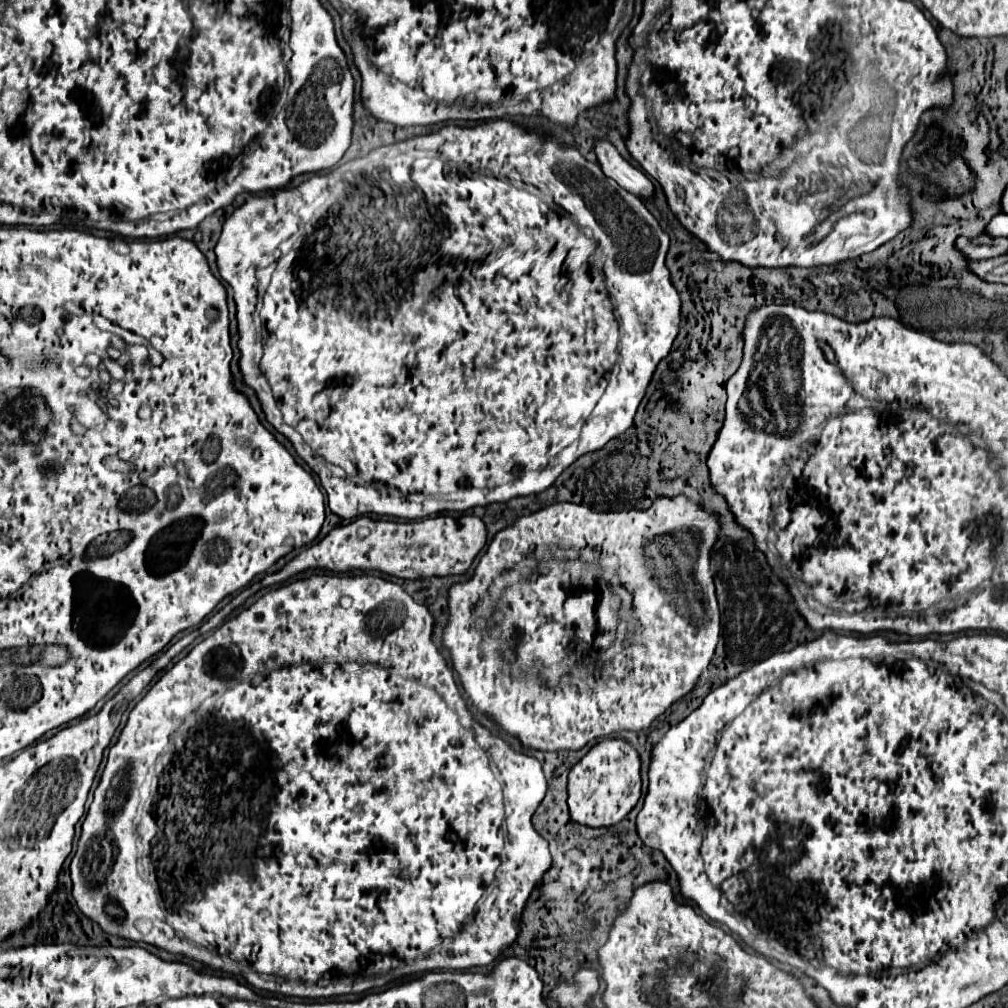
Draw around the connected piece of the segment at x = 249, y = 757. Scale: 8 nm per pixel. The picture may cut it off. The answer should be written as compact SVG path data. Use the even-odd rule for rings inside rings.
M371 574L311 576L305 580L297 580L289 586L281 586L279 590L267 592L247 610L239 612L223 626L219 626L211 636L199 642L185 658L181 658L179 662L175 662L175 666L165 671L157 686L153 684L153 688L135 704L135 708L129 712L125 728L119 734L119 740L109 750L107 766L101 774L101 782L95 790L93 804L85 816L85 826L77 844L77 852L71 860L73 898L79 910L109 934L123 936L133 942L155 944L173 954L191 956L207 966L227 970L231 974L243 976L243 962L247 962L255 968L255 972L245 972L245 980L267 974L279 976L279 986L283 990L301 990L307 988L305 982L329 980L333 984L333 996L337 996L383 986L395 978L409 976L415 972L465 970L473 966L491 964L499 956L501 948L513 944L513 940L517 938L517 926L513 926L515 918L521 914L535 884L551 866L547 840L531 824L531 816L545 796L547 780L543 776L539 760L515 752L474 718L467 708L465 699L457 690L453 672L449 670L445 658L431 642L431 630L433 616L431 612L427 612L425 606L417 604L399 584ZM233 678L243 682L231 682L225 686L225 690L213 694L219 682ZM495 750L497 762L493 758ZM151 764L151 792L143 804L145 818L137 826L133 826L133 820L137 819L139 788L147 776L147 766ZM499 776L503 776L507 784L507 808L513 806L513 810L507 810L507 818L503 804L503 784L499 782ZM503 820L507 822L507 838L503 836ZM489 884L493 884L493 888L489 894L485 894ZM163 898L169 902L169 908L173 908L175 922L167 918L167 908L163 908L161 904ZM481 898L485 898L487 904L481 904ZM393 968L397 968L397 976L377 976Z

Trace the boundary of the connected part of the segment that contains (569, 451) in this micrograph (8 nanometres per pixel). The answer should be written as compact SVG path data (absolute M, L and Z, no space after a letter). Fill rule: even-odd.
M495 120L495 122L487 122L487 124L481 124L481 126L475 126L475 128L461 127L453 123L445 124L443 128L439 130L439 132L425 134L425 136L415 136L415 138L411 138L411 140L395 142L395 144L389 144L389 146L379 146L379 148L371 150L367 156L353 158L353 160L349 160L347 164L333 168L331 176L327 176L327 174L325 174L325 176L313 174L308 178L308 180L301 182L301 184L296 187L281 188L268 193L262 192L251 194L247 197L247 200L245 200L245 204L243 204L243 206L239 206L239 208L235 208L235 212L233 212L233 214L231 214L231 216L229 216L229 218L223 222L223 232L221 232L221 238L219 238L217 246L215 246L215 254L217 254L217 266L219 266L219 272L221 272L221 278L229 282L229 286L233 288L233 296L235 296L236 318L240 334L240 341L238 342L238 348L241 354L239 366L241 367L241 371L244 374L245 381L248 386L256 392L258 399L261 400L261 406L263 406L263 410L265 410L265 416L267 416L269 424L271 424L271 426L275 426L275 430L277 430L277 432L281 432L285 438L289 438L289 440L293 442L293 446L295 446L297 454L299 454L299 456L301 456L301 458L303 458L303 460L309 464L309 468L311 468L311 470L313 470L313 472L319 476L319 482L321 482L321 486L323 486L323 488L325 488L325 492L327 492L327 502L329 502L329 508L331 508L331 510L333 510L337 516L341 516L341 518L347 518L347 520L351 520L351 518L357 518L357 516L361 516L361 514L399 516L399 518L403 519L407 518L408 520L418 520L431 515L433 516L439 513L445 513L447 511L453 512L454 510L456 512L465 512L470 509L471 506L489 504L491 500L495 500L495 502L507 502L507 500L511 500L511 498L515 498L515 496L529 496L529 494L539 494L543 492L545 488L549 488L549 486L555 482L555 478L557 478L557 476L559 476L559 474L561 474L561 472L563 472L567 466L571 466L571 464L573 464L573 462L575 462L579 456L583 456L583 454L587 454L587 452L595 452L595 450L603 448L603 446L605 446L609 440L617 438L617 436L623 434L623 432L625 432L625 430L627 430L631 424L633 424L638 406L645 396L645 390L647 390L647 386L649 386L649 382L651 382L651 376L653 376L653 372L655 372L655 366L657 366L657 364L659 364L659 362L661 362L661 360L663 360L663 358L669 354L669 350L671 350L671 344L673 344L673 340L675 340L675 336L677 336L677 332L679 332L679 308L681 308L681 298L679 298L679 294L677 294L675 286L671 284L671 278L669 278L669 269L665 263L669 246L670 237L667 236L667 232L665 232L665 230L661 230L659 222L657 222L657 220L655 220L655 216L653 216L653 214L647 210L647 206L645 206L641 200L637 200L635 196L627 194L627 192L625 192L621 186L617 186L617 184L615 184L611 178L607 178L607 176L601 172L601 166L599 166L599 164L587 162L587 160L585 160L585 158L583 158L583 156L577 152L577 148L571 148L571 146L565 146L565 148L563 148L563 146L555 144L553 140L547 140L547 138L543 138L541 134L525 132L525 130L517 128L515 124L511 124L511 122L507 122L507 120ZM515 182L531 184L533 188L537 188L537 190L539 190L539 194L543 194L545 198L551 198L553 202L549 204L549 202L541 200L539 196L535 196L535 194L531 194L531 192L523 192L519 186L515 186ZM599 200L609 200L609 206L607 206L607 202L603 204L603 212L601 212L603 216L599 216L599 214L593 210L593 204L591 204L591 202L599 202ZM301 206L307 206L307 208L311 208L311 216L307 216L305 230L299 234L299 248L293 248L289 254L283 254L283 256L281 256L279 244L281 244L281 242L285 242L285 240L287 240L287 236L293 236L293 232L297 232L297 228L299 228L299 210L301 210ZM605 214L619 214L619 216L621 216L621 214L633 214L633 216L639 216L639 220L641 220L641 230L637 228L637 224L633 224L633 228L631 228L629 232L625 232L625 228L619 228L619 242L615 242L615 238L611 238L611 228L609 228L609 226L603 222L603 220L607 220L607 218L605 218ZM579 228L591 228L591 230L593 230L593 238L611 238L611 244L609 244L609 246L603 246L603 256L601 256L601 260L603 260L603 268L625 268L625 264L647 264L647 272L645 272L645 274L639 274L639 272L623 270L612 271L612 274L606 273L606 286L609 288L608 296L607 288L599 290L599 284L593 284L593 278L589 276L589 256L593 254L597 248L597 245L595 242L593 242L593 240L585 238L585 236L581 234L581 230L579 230ZM619 328L621 328L621 348L619 348L619 360L617 360ZM455 490L459 490L459 498L457 498L457 500L455 500L453 496L433 496L433 494L451 494L451 492L455 492ZM419 494L423 496L423 500L415 500L415 496L419 496Z

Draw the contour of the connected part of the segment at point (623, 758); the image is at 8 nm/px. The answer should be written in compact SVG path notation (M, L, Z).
M603 740L595 744L569 772L567 804L575 822L599 828L621 822L641 796L639 754L623 740Z

